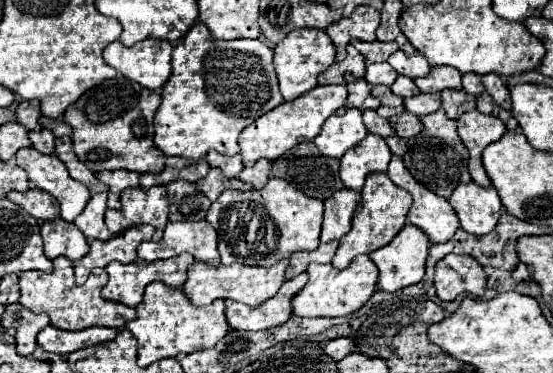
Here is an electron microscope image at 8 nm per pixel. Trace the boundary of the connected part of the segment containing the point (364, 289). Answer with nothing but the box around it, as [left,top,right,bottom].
[292,255,378,317]

